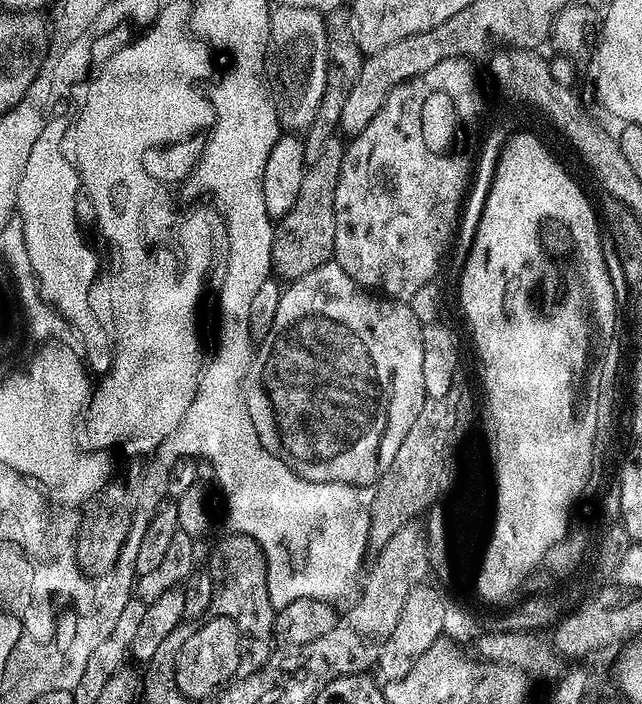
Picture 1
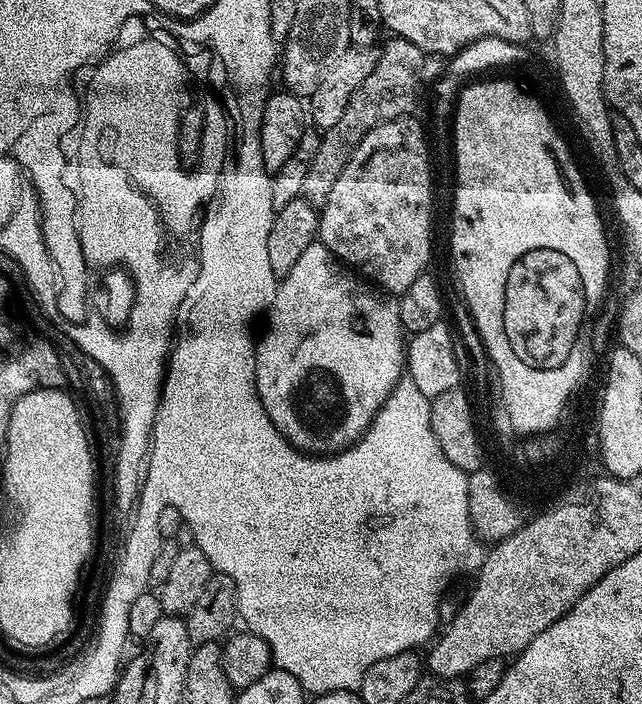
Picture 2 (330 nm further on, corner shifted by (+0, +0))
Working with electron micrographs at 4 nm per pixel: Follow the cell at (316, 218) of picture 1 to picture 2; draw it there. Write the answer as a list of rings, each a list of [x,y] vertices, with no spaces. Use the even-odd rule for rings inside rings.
[[[392,36],[384,44],[384,52],[379,53],[374,70],[370,70],[370,78],[352,92],[346,110],[334,126],[323,129],[318,146],[318,154],[314,154],[314,162],[310,162],[310,170],[306,170],[306,186],[303,198],[315,206],[323,206],[334,191],[334,182],[338,182],[338,174],[350,162],[354,150],[366,138],[371,128],[381,121],[398,120],[409,115],[408,112],[416,104],[420,96],[420,83],[424,80],[424,60],[426,53],[414,42],[401,36]]]

